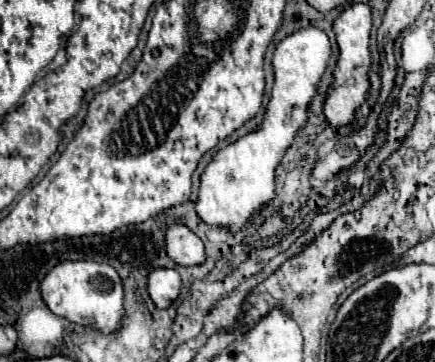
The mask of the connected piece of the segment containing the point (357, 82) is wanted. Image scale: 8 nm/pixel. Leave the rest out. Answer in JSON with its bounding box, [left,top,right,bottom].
[325,3,373,127]

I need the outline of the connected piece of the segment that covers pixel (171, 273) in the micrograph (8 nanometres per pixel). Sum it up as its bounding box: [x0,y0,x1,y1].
[149,269,181,309]

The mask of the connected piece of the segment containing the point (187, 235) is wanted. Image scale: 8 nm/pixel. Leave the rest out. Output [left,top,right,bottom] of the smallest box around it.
[165,225,205,265]

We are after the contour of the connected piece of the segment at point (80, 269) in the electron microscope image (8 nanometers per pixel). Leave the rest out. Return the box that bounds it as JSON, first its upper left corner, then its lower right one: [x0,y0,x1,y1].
[41,261,125,335]

